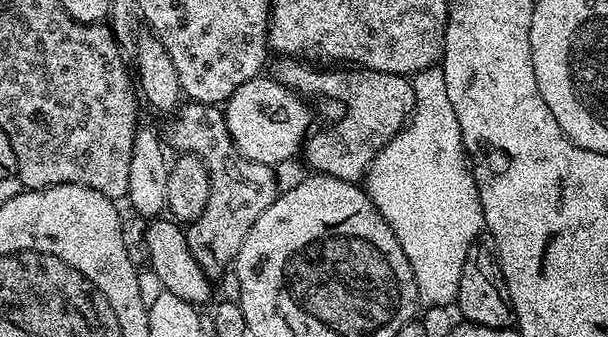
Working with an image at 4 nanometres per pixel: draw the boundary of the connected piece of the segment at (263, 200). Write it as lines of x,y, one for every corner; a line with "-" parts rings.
188,101
179,113
180,117
171,118
173,121
168,129
167,144
171,148
173,145
177,154
197,153
206,163
210,175
210,199
206,199
206,211
202,211
202,215
198,215
198,219
186,229
188,250
194,255
198,267
206,271
224,269
227,265
229,268
250,227
258,223
258,215
262,215
262,211
266,211
266,207
270,207
278,195
277,170
271,165
254,163
254,159
246,159
246,155
236,150
221,106

